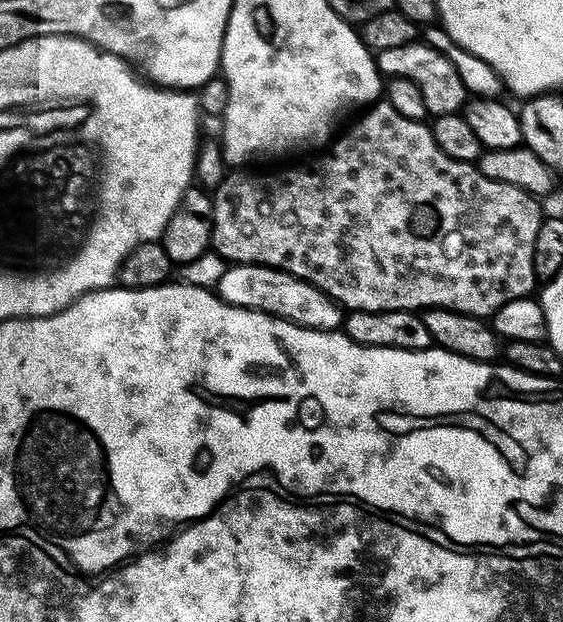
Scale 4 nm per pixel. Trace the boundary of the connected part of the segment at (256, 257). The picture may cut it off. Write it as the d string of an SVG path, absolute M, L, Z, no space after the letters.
M388 100L370 105L362 114L365 115L342 138L334 137L328 149L314 157L318 157L314 162L309 162L298 170L281 170L278 174L257 174L254 178L245 168L237 168L226 173L211 194L212 249L229 264L273 266L276 270L285 270L288 274L311 283L312 286L318 286L334 302L350 311L412 310L417 312L422 308L436 308L453 310L456 314L469 314L472 318L488 319L496 314L499 308L503 308L503 304L530 297L534 293L533 285L538 285L539 282L537 273L533 271L533 257L535 236L539 232L539 224L543 217L541 206L537 203L540 201L534 195L528 194L526 190L483 176L473 162L452 159L451 156L443 153L441 145L433 139L432 129L425 122L407 120L407 116L399 116L399 112L391 108Z

